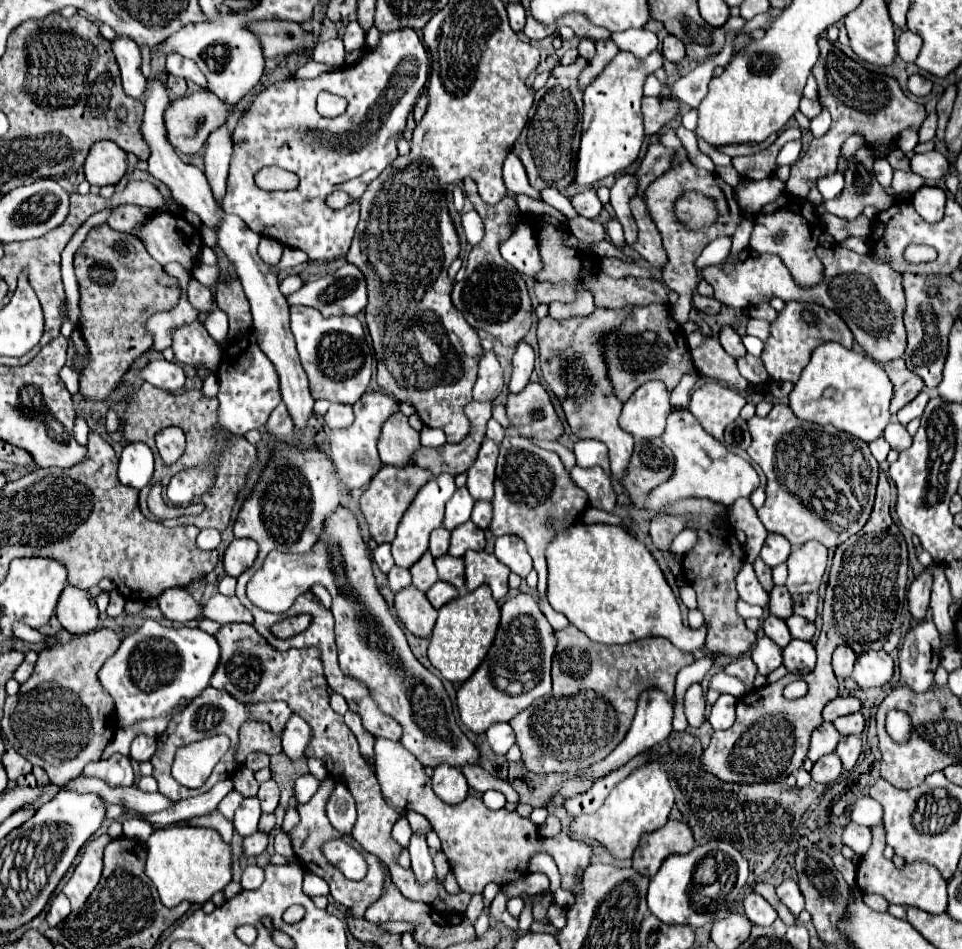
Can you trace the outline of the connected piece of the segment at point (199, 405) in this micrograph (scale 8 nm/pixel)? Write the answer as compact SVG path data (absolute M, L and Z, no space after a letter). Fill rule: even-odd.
M143 384L141 390L129 402L129 410L123 422L123 434L129 442L145 442L155 454L155 476L151 486L161 484L167 486L169 482L169 466L163 464L155 446L155 434L165 426L179 426L186 436L185 454L173 466L195 466L209 458L209 434L213 434L213 426L217 422L217 400L203 396L199 390L185 390L181 394L171 394L151 384Z

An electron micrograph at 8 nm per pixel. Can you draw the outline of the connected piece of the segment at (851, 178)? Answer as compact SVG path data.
M867 146L855 152L845 172L845 188L837 198L825 202L827 212L853 222L857 216L861 216L865 206L887 210L895 202L895 198L885 192L877 178L873 178L873 160L873 152Z

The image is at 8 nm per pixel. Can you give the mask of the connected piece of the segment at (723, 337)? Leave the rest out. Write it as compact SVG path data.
M723 326L723 328L721 328L719 342L721 342L721 346L725 348L725 352L731 354L733 358L741 358L741 356L747 354L747 350L745 350L745 346L743 346L743 342L741 342L741 336L739 336L737 330L731 328L731 326Z

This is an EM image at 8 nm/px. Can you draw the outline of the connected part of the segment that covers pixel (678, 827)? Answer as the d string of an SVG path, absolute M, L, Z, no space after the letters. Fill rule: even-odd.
M669 820L663 828L641 838L637 852L633 854L633 868L639 874L651 878L653 874L657 874L659 866L671 852L685 854L693 850L693 846L695 846L693 830L685 822Z

